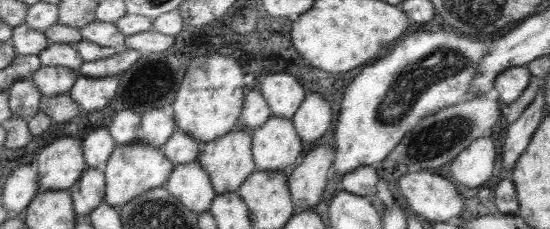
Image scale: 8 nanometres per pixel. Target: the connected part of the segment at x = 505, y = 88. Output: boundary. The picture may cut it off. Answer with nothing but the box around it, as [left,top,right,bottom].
[492,66,531,104]

